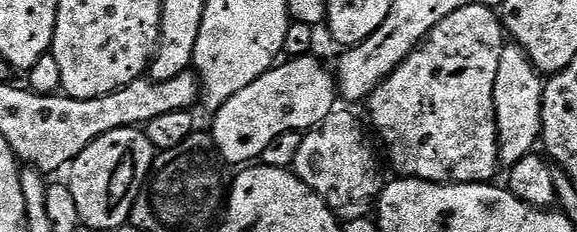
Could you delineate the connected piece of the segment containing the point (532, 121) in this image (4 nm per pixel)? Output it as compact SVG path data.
M507 43L500 54L500 67L496 70L496 86L494 87L494 113L498 127L498 159L503 165L509 166L520 162L520 158L531 155L535 151L534 143L539 143L542 135L542 89L543 73L538 71L519 44Z

